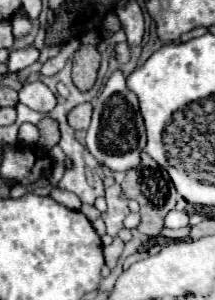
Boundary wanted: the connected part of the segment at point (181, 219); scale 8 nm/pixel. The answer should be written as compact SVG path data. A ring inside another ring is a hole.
M171 210L169 216L165 218L167 228L183 228L187 224L189 224L189 216L185 212L179 212L179 210Z

